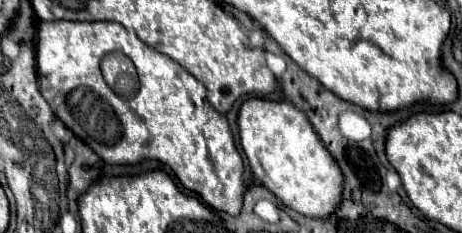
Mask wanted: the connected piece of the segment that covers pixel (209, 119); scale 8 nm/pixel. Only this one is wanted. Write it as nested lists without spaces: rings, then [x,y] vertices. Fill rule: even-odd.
[[[40,22],[36,32],[36,68],[42,96],[52,104],[54,114],[104,162],[108,164],[136,164],[144,158],[160,160],[172,168],[180,184],[198,192],[202,200],[222,212],[238,216],[242,210],[244,164],[234,146],[232,130],[224,116],[220,116],[206,100],[206,90],[200,82],[194,84],[192,74],[172,58],[148,48],[136,34],[130,34],[116,22]],[[122,50],[140,74],[140,92],[132,100],[122,100],[114,94],[100,74],[100,60],[108,52]]]

